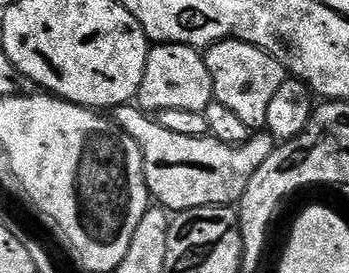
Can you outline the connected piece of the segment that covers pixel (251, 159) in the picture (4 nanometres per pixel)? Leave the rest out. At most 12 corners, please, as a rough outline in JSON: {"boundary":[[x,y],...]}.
{"boundary":[[137,104],[136,140],[151,199],[170,212],[234,206],[276,149],[168,132]]}

